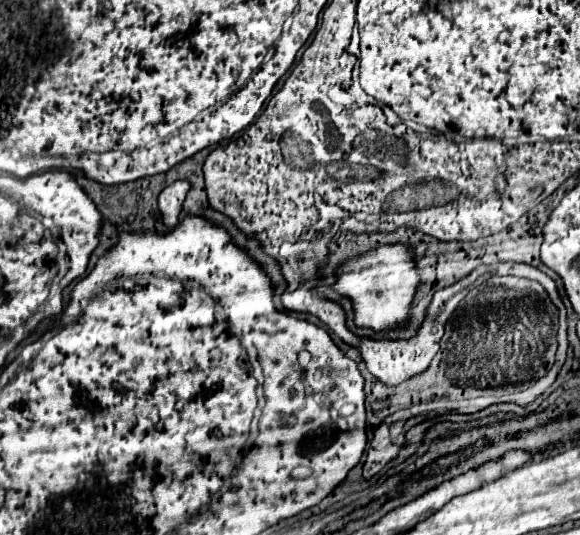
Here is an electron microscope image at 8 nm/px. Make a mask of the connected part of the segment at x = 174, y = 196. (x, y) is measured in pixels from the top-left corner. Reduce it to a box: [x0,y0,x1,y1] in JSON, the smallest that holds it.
[158,180,190,228]

